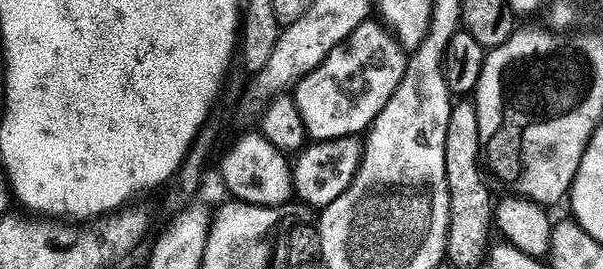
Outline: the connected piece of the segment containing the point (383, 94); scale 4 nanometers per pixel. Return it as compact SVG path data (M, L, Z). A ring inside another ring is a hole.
M376 21L362 23L360 29L356 29L352 37L348 37L348 41L332 49L332 53L315 71L310 71L297 80L298 88L292 91L292 98L302 118L305 134L311 140L327 143L329 139L352 139L369 132L376 117L380 117L380 113L396 93L406 72L407 62L407 52L402 50L402 46L397 43L389 30Z

